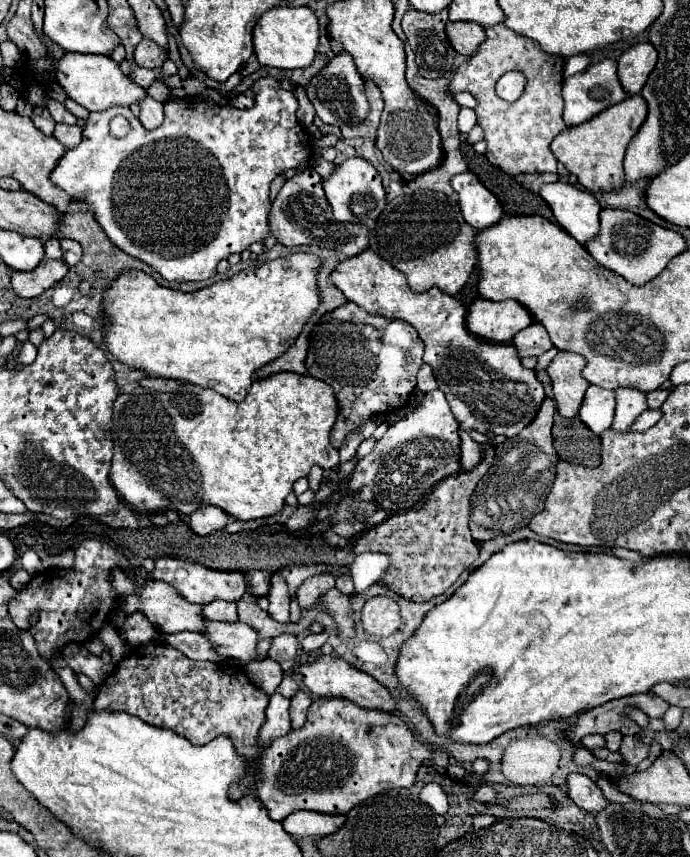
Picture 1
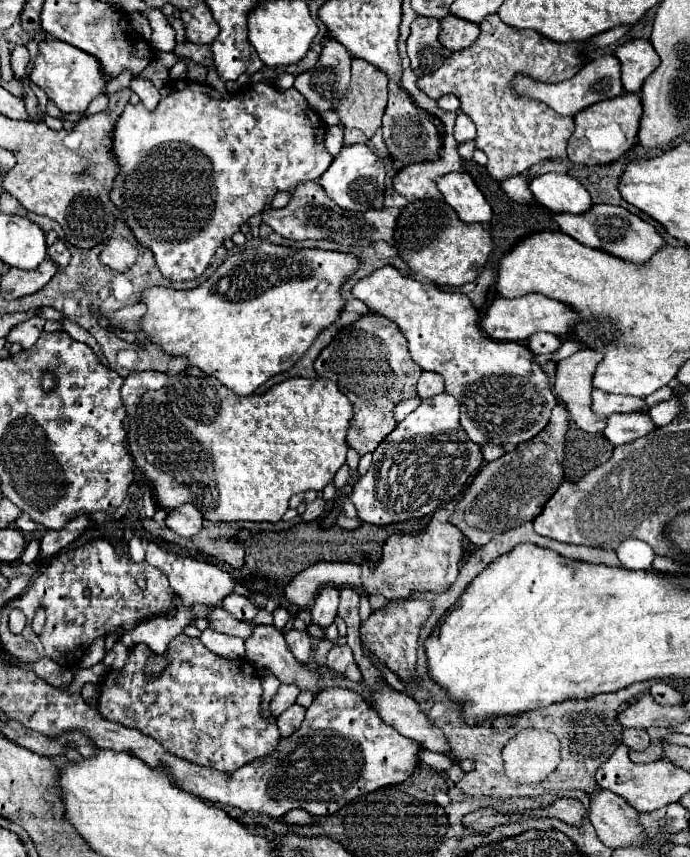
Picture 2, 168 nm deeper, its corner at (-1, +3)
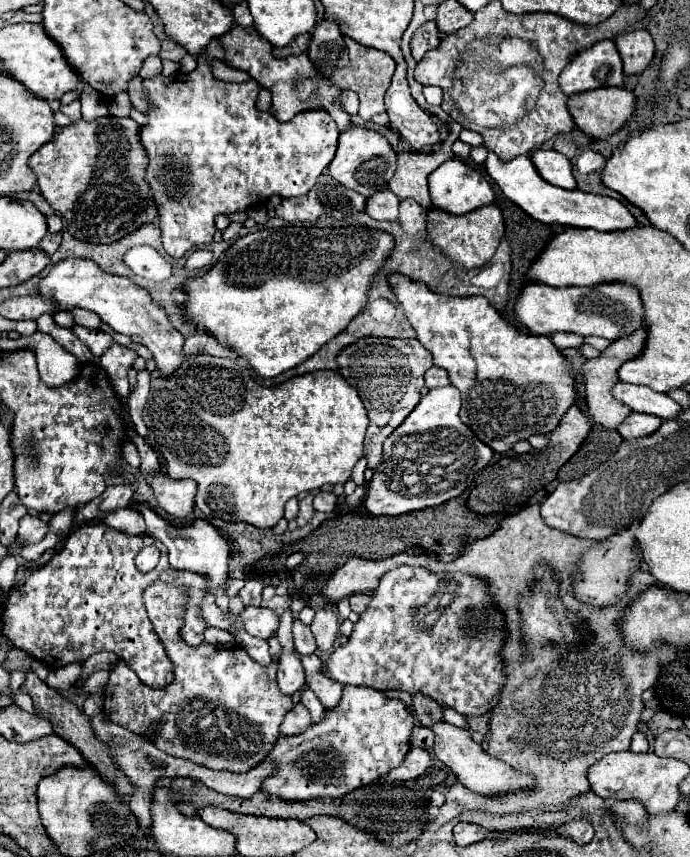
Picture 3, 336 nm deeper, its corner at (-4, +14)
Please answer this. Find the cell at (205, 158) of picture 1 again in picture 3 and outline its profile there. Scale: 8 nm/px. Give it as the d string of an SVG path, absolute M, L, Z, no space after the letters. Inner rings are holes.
M211 40L209 46L205 48L205 54L201 54L197 58L197 68L185 76L185 78L165 78L165 76L153 76L151 78L151 98L149 98L149 114L147 114L147 120L149 124L145 128L141 128L141 142L145 146L145 150L149 152L149 170L147 170L147 180L149 180L149 186L153 190L153 196L155 196L155 202L157 202L157 208L161 208L161 214L159 214L159 228L163 230L163 246L165 246L165 252L173 258L181 258L185 256L187 252L199 248L199 246L207 246L213 242L213 234L215 234L215 216L217 214L231 214L231 212L237 212L237 210L245 210L245 208L251 208L255 204L261 204L265 198L271 198L271 196L283 196L283 198L289 198L289 196L301 196L305 192L309 192L313 186L315 186L315 180L317 176L331 164L331 158L335 156L335 150L337 150L337 138L339 138L339 128L337 124L333 122L333 118L325 112L325 110L315 110L315 112L301 112L297 114L297 118L289 120L289 122L275 122L273 114L269 112L259 112L255 108L255 98L261 90L261 86L255 82L255 80L249 80L249 82L241 82L241 84L231 84L231 82L223 82L219 78L213 76L211 72L211 60L221 60L225 62L225 48L219 40Z

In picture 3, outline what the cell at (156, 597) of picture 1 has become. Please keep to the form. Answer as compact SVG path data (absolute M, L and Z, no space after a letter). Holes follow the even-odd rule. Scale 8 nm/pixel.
M247 608L241 612L241 616L245 622L245 630L261 640L269 640L271 636L275 636L281 622L279 616L269 608Z

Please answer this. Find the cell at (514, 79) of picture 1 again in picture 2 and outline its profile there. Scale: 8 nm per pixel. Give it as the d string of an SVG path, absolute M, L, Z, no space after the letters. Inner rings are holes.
M602 55L598 59L592 59L572 79L566 79L562 83L548 85L548 83L540 83L540 81L528 79L528 75L524 75L524 77L516 75L516 77L512 77L510 87L520 97L530 97L530 99L542 101L542 103L554 107L556 113L568 115L568 117L574 117L576 113L580 113L582 109L586 109L586 107L590 107L590 105L594 105L598 101L612 99L612 97L618 97L618 95L624 93L622 83L620 83L620 61L614 55Z

